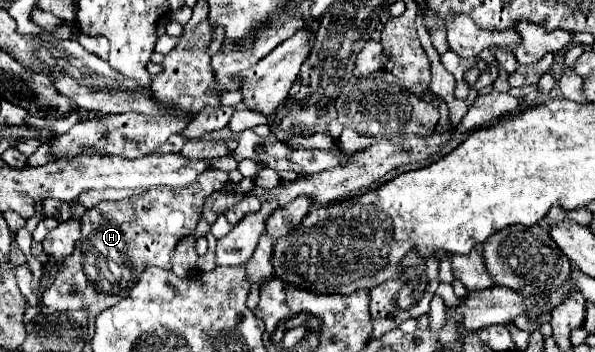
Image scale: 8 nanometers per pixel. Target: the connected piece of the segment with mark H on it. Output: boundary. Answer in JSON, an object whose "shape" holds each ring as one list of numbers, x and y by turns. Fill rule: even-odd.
{"shape":[[208,169,208,173,202,173,202,177,188,187,162,187,162,191,150,191,148,197,152,205,142,207,126,201,100,201,82,217,82,237,80,241,76,241,72,257,68,257,68,261,64,261,64,265,60,267,56,281,46,287,42,297,42,313,56,315,60,311,86,309,88,335,92,335,96,315,112,307,114,301,120,299,118,293,128,287,126,283,120,285,108,281,126,281,126,277,132,277,134,273,138,275,138,269,134,271,124,265,140,265,140,273,146,269,146,265,170,269,170,251,176,247,180,237,190,235,196,229,198,221,202,219,204,199,216,189,222,189,222,185,226,185,228,181,230,177,226,171],[106,265,120,265,120,269,106,269],[72,285,78,291,76,299,74,295,70,295]]}

